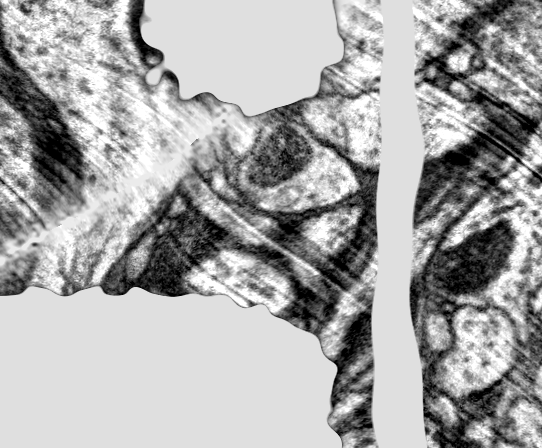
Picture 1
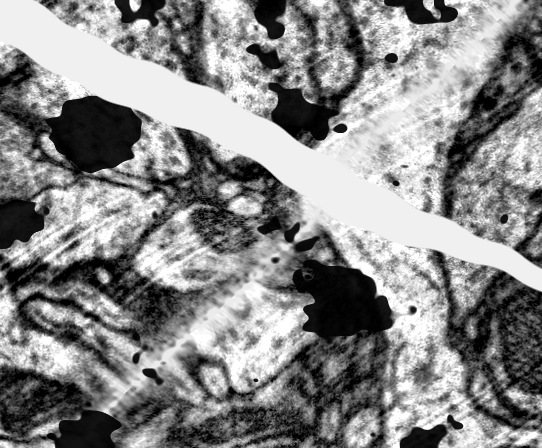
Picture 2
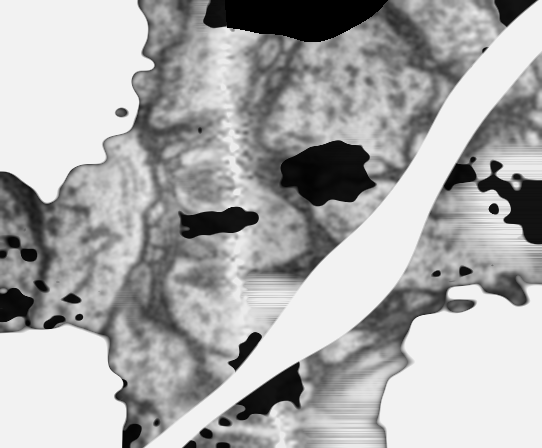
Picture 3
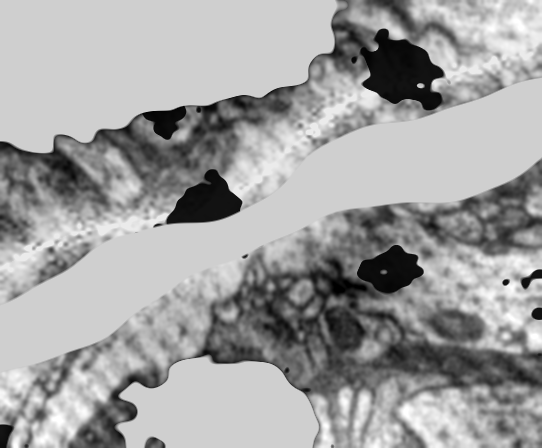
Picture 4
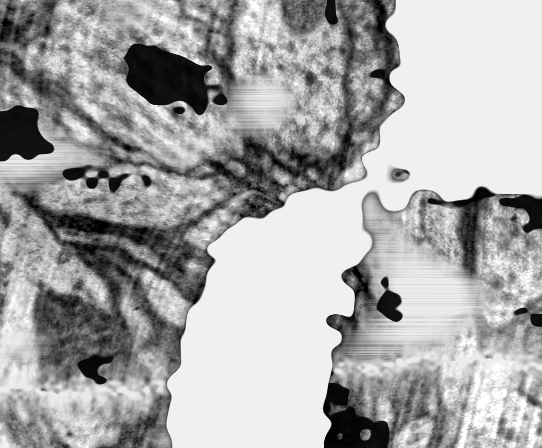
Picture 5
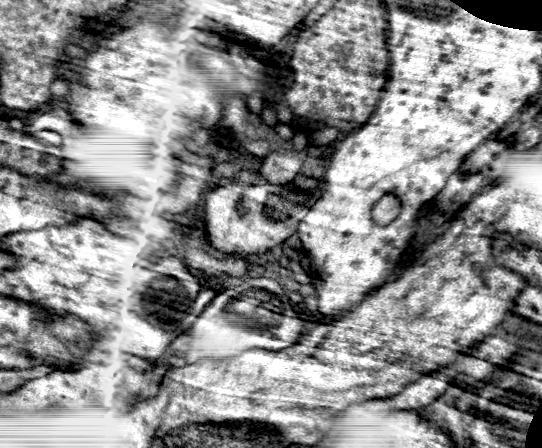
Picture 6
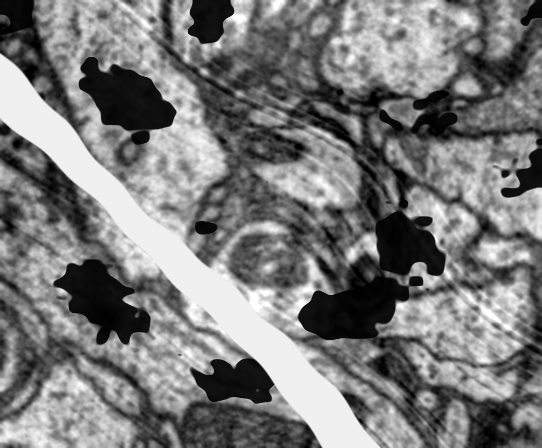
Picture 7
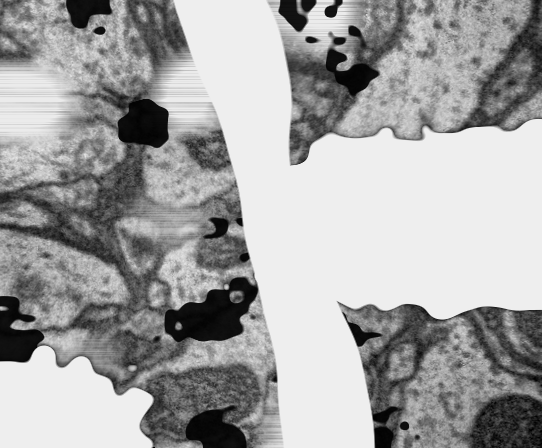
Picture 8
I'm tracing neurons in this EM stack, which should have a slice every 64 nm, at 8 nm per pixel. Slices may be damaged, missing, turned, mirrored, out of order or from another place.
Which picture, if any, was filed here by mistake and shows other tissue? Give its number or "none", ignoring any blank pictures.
4

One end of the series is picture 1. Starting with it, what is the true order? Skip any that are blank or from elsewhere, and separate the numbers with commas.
1, 5, 2, 3, 8, 7, 6

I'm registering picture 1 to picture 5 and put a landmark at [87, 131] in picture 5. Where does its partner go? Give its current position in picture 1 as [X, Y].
[454, 59]

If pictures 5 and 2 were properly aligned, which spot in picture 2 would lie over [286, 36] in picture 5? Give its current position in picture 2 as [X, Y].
[247, 29]

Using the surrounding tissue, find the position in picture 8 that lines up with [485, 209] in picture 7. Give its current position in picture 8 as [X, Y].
[10, 186]

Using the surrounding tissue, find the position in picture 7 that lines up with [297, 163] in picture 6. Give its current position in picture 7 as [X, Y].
[238, 104]

